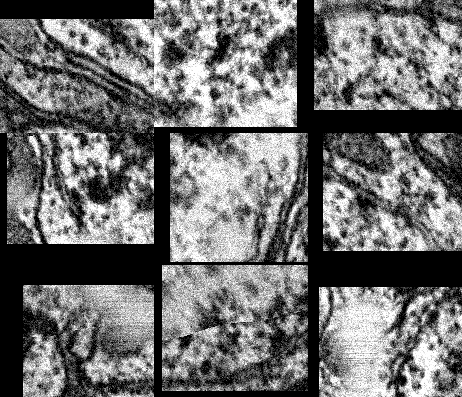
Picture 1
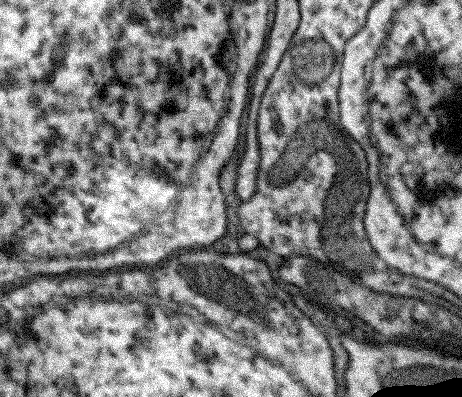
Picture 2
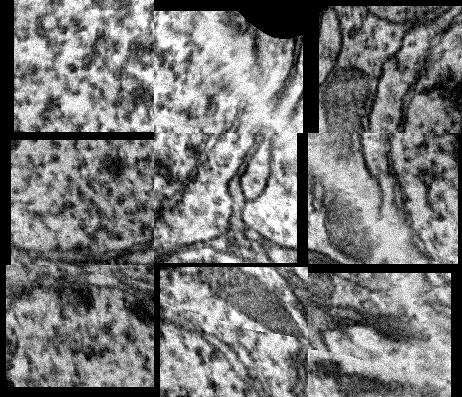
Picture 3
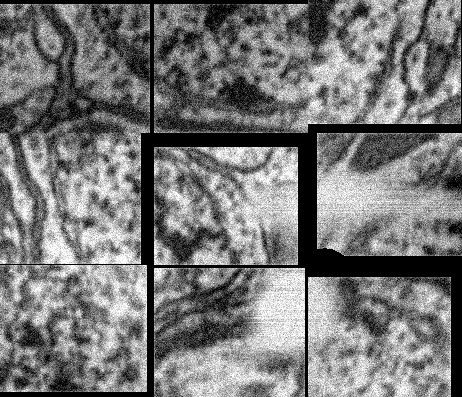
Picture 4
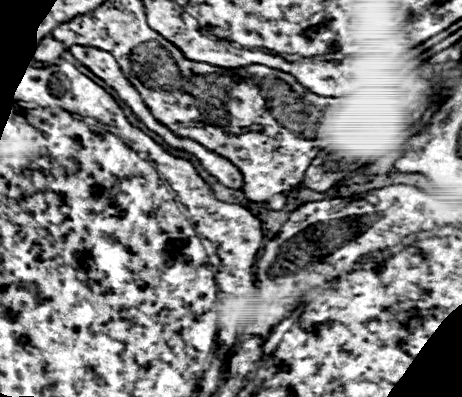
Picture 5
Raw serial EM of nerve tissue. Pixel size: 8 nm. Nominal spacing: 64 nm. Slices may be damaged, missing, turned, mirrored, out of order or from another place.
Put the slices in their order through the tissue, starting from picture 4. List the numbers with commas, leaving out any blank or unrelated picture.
4, 3, 5, 2, 1

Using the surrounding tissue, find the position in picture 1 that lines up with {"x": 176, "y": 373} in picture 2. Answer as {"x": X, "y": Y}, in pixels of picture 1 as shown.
{"x": 455, "y": 92}

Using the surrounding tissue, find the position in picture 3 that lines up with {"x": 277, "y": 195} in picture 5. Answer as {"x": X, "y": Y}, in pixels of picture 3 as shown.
{"x": 255, "y": 234}

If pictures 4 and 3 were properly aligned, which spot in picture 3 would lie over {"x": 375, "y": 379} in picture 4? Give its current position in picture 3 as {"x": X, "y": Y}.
{"x": 57, "y": 362}

